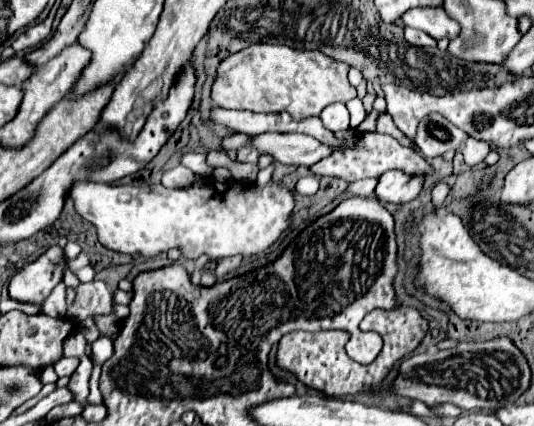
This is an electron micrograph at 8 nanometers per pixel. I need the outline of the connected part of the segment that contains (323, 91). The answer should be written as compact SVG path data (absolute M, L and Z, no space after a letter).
M253 44L229 56L219 64L217 80L213 84L211 96L213 104L231 110L249 112L283 112L287 110L293 118L309 118L321 114L321 110L333 102L349 102L357 96L355 88L347 80L349 66L327 58L325 54L311 50L293 50L277 44Z

